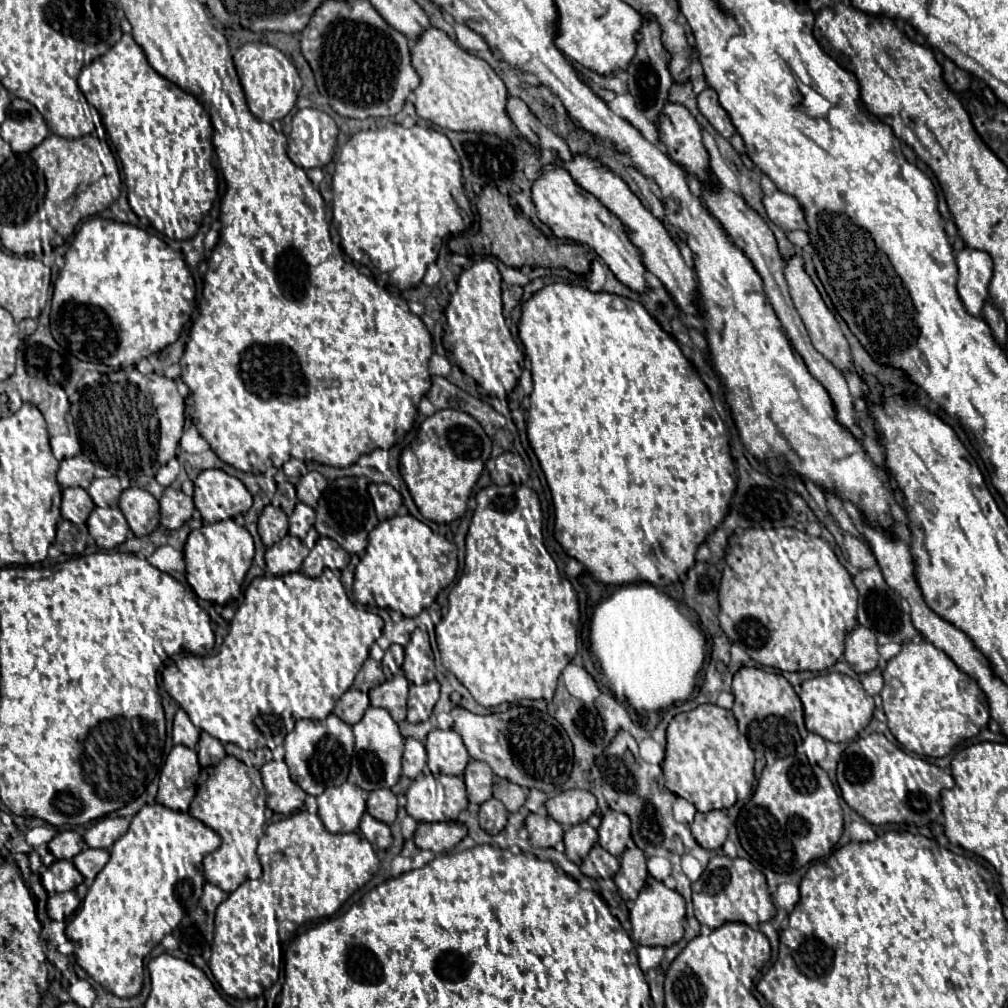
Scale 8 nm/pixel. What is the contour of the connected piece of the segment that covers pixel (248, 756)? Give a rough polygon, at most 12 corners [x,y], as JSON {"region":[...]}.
{"region":[[227,744],[227,754],[248,767],[259,768],[273,759],[268,748],[248,751]]}

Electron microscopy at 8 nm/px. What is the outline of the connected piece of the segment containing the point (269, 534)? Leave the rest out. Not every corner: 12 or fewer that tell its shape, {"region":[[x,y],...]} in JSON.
{"region":[[269,504],[257,528],[269,548],[287,536],[287,516]]}

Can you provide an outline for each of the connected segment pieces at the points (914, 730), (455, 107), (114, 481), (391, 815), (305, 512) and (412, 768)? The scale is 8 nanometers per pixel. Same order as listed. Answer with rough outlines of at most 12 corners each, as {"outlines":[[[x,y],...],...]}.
{"outlines":[[[927,640],[883,670],[909,752],[947,756],[989,724],[977,682]],[[429,26],[411,46],[419,118],[517,142],[507,88]],[[117,476],[93,480],[89,496],[101,508],[117,506],[121,484]],[[389,788],[373,790],[367,812],[385,824],[397,818],[397,796]],[[299,502],[289,516],[289,534],[303,540],[315,510]],[[405,738],[403,774],[417,778],[427,764],[423,742]]]}

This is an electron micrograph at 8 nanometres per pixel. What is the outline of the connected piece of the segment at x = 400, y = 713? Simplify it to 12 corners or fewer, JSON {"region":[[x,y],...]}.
{"region":[[403,672],[369,690],[371,706],[395,722],[407,716],[409,682]]}

